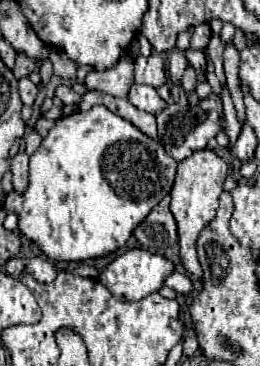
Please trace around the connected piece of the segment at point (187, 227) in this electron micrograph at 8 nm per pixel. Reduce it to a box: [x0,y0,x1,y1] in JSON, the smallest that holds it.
[170,150,228,278]

